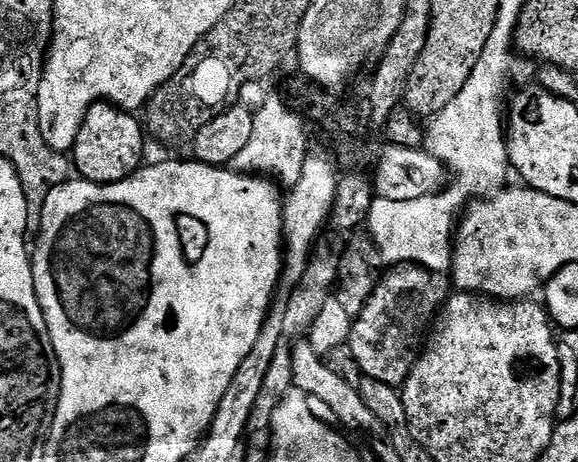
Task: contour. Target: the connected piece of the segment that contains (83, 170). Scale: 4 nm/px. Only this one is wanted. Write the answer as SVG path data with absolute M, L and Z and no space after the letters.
M98 104L90 107L81 125L77 142L71 151L71 162L86 182L98 182L100 186L109 186L121 182L137 173L141 162L141 149L145 146L146 135L142 123L136 122L132 113L112 104Z

